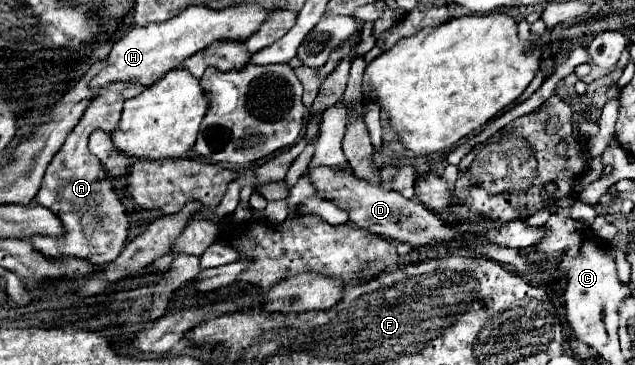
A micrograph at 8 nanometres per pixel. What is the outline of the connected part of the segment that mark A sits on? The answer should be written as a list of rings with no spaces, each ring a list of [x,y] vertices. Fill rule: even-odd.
[[[111,82],[107,84],[89,104],[79,124],[71,130],[61,150],[53,156],[51,164],[47,166],[47,172],[43,176],[43,184],[35,196],[35,200],[41,206],[47,206],[53,210],[65,226],[65,236],[51,240],[47,236],[35,236],[31,238],[35,250],[49,258],[57,256],[75,256],[75,258],[89,258],[95,264],[107,264],[113,262],[119,252],[123,250],[123,244],[127,242],[127,228],[129,220],[125,214],[123,204],[119,202],[117,194],[113,192],[111,180],[105,176],[103,166],[97,156],[93,156],[87,150],[87,138],[95,128],[101,128],[105,132],[111,132],[119,122],[119,110],[123,108],[123,102],[131,96],[137,96],[143,92],[143,84],[139,82]]]

